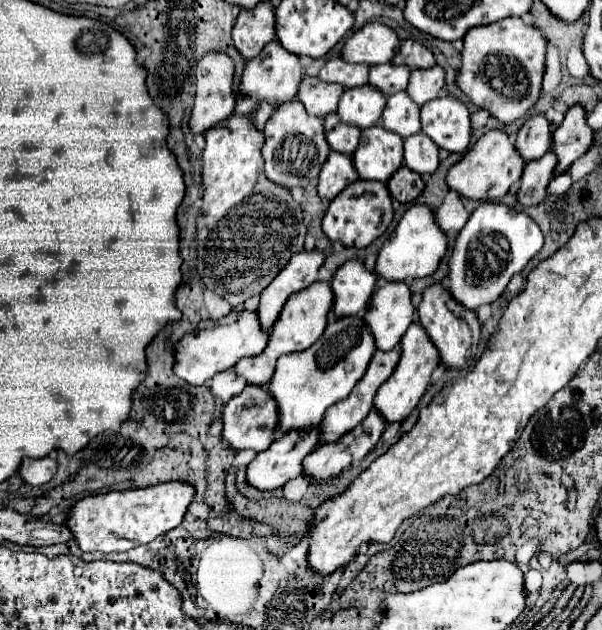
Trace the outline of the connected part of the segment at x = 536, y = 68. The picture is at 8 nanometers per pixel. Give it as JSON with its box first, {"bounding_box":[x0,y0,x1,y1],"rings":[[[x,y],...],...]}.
{"bounding_box":[457,17,545,123],"rings":[[[509,17],[469,29],[463,43],[457,87],[475,107],[487,109],[497,121],[513,123],[521,119],[537,103],[541,91],[545,71],[545,37],[541,31],[523,23],[521,17]]]}

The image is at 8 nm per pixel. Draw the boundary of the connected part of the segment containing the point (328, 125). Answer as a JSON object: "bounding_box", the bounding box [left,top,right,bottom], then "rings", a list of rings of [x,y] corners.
{"bounding_box":[325,113,361,155],"rings":[[[337,113],[325,117],[325,139],[327,139],[329,147],[337,153],[353,155],[353,151],[357,149],[357,143],[359,143],[359,133],[361,131],[357,127],[341,123]]]}

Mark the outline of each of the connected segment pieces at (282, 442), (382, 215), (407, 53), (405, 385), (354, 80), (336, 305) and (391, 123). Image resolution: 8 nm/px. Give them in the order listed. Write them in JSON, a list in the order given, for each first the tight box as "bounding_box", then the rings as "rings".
[{"bounding_box":[247,431,317,491],"rings":[[[301,431],[301,435],[281,435],[267,451],[247,465],[247,483],[259,491],[273,491],[301,475],[301,461],[317,447],[317,431]]]},{"bounding_box":[323,181,393,249],"rings":[[[355,181],[345,187],[329,205],[329,211],[323,217],[323,233],[329,241],[339,241],[345,247],[363,249],[371,245],[379,235],[385,233],[393,219],[391,195],[381,181]]]},{"bounding_box":[391,39,435,69],"rings":[[[405,39],[391,63],[393,65],[407,65],[409,69],[431,69],[431,67],[435,67],[435,57],[421,43]]]},{"bounding_box":[373,325,437,423],"rings":[[[411,325],[407,329],[407,333],[401,339],[401,359],[393,371],[393,375],[385,381],[383,387],[379,387],[375,399],[373,399],[373,407],[377,409],[377,413],[387,421],[387,423],[403,423],[411,411],[417,407],[419,399],[423,397],[431,373],[437,367],[437,349],[433,347],[433,343],[429,343],[429,339],[425,339],[425,333],[421,331],[421,325]]]},{"bounding_box":[319,57,369,89],"rings":[[[339,57],[329,59],[321,71],[319,71],[319,79],[327,81],[327,83],[339,83],[347,89],[351,87],[361,87],[365,85],[365,79],[369,79],[369,67],[365,65],[349,65],[345,61],[341,61]]]},{"bounding_box":[331,259,375,319],"rings":[[[351,259],[337,269],[331,279],[333,291],[333,315],[337,319],[351,317],[363,313],[367,307],[373,287],[375,287],[375,273],[367,271],[361,261]]]},{"bounding_box":[381,91,421,139],"rings":[[[405,91],[389,97],[387,107],[381,115],[381,125],[387,131],[393,131],[403,139],[419,133],[421,131],[421,121],[419,121],[417,103],[413,103]]]}]

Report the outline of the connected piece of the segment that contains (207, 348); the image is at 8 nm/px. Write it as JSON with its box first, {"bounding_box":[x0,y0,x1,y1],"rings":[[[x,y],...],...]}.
{"bounding_box":[173,311,269,385],"rings":[[[231,311],[227,317],[213,323],[209,323],[209,319],[199,321],[195,333],[187,333],[179,339],[175,347],[173,373],[191,385],[203,385],[205,379],[211,379],[215,373],[227,371],[239,359],[259,355],[265,349],[267,339],[269,335],[261,331],[261,325],[257,325],[257,313],[253,311]]]}

